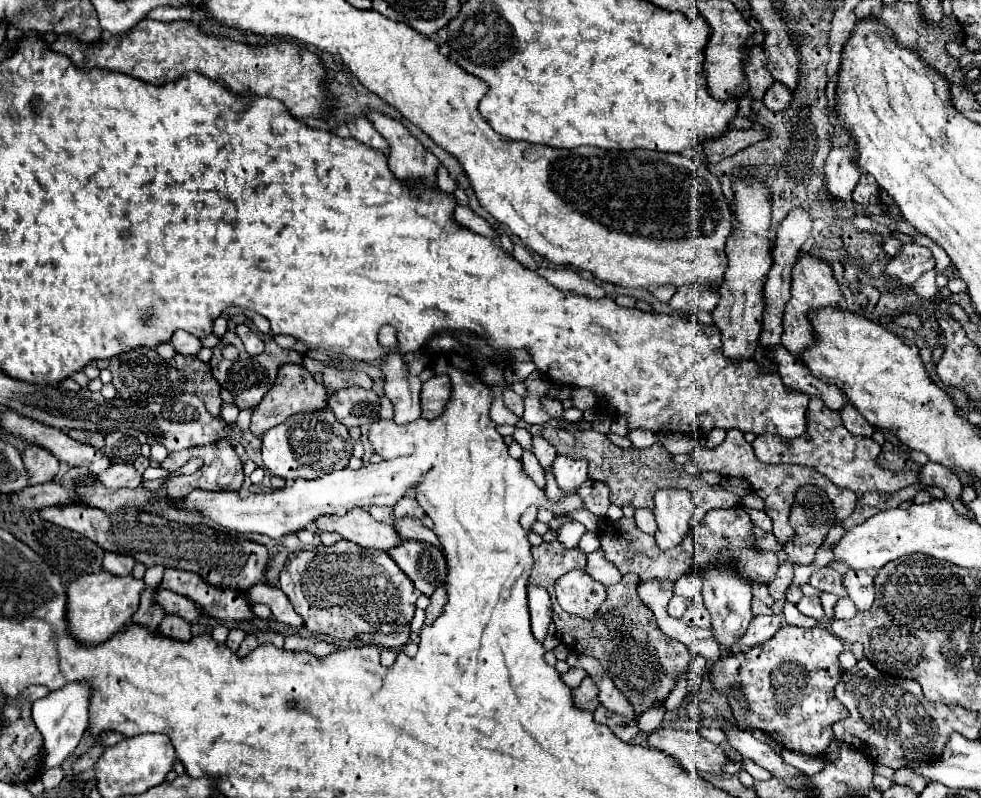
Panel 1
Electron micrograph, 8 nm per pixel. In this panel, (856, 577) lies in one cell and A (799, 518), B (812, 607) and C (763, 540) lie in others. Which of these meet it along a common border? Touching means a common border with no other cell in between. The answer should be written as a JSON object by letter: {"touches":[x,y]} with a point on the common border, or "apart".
{"A":"apart","B":"apart","C":"apart"}

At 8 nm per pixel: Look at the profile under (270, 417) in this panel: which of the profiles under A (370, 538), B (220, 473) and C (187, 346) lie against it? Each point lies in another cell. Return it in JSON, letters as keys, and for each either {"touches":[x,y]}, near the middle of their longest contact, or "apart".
{"A":"apart","B":"apart","C":"apart"}

